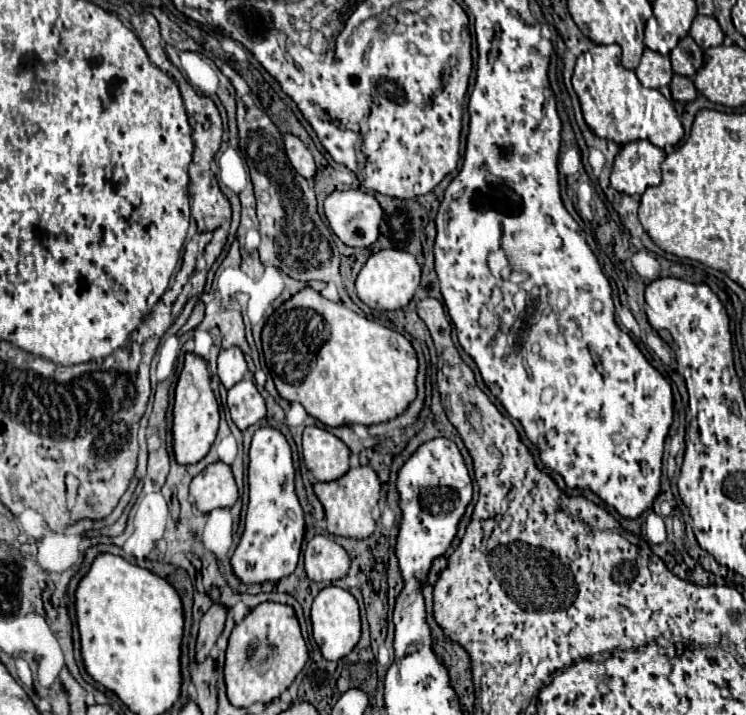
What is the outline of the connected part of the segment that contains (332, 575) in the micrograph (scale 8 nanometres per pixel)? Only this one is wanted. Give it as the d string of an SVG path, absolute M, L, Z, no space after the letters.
M316 535L306 545L304 565L306 565L306 575L312 581L332 583L348 573L350 557L344 551L344 547L334 543L330 537Z

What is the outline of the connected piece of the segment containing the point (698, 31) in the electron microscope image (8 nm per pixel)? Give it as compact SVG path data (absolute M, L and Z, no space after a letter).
M696 15L694 23L692 23L692 29L690 29L690 37L702 49L722 45L722 41L724 41L724 33L722 33L718 21L714 17L706 17L706 15Z

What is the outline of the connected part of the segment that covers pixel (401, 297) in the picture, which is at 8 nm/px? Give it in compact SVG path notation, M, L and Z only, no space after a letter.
M382 249L378 253L372 253L356 277L356 293L360 301L380 311L406 307L414 297L418 285L420 285L420 265L412 253L400 249Z

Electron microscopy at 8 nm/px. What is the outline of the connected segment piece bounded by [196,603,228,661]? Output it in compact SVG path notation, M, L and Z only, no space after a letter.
M212 603L212 607L204 613L204 617L200 621L198 641L196 641L196 659L198 661L204 661L210 655L212 647L216 645L222 629L224 629L226 613L228 613L228 609L222 603Z

